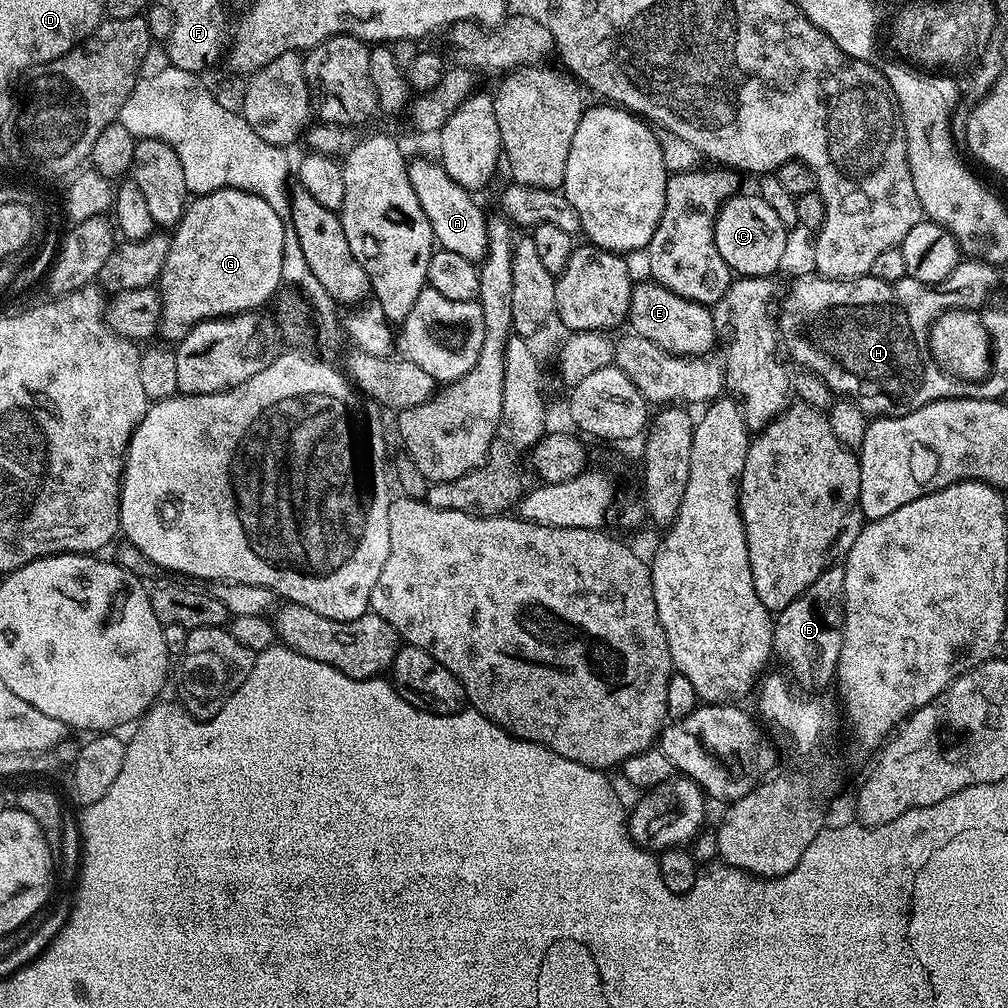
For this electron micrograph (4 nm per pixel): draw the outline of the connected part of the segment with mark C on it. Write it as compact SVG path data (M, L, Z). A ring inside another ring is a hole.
M737 194L728 197L716 213L714 246L718 254L722 254L722 262L726 262L726 266L732 269L737 277L775 277L784 255L788 252L788 232L789 229L782 222L782 218L778 218L774 209L762 202L759 194Z

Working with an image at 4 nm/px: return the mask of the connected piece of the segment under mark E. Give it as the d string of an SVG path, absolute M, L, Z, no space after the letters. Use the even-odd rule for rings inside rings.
M633 283L627 319L627 323L632 324L631 331L676 356L702 356L711 353L712 347L718 344L711 307L682 298L674 294L674 290L661 284L647 283Z

